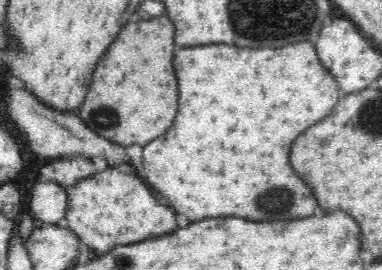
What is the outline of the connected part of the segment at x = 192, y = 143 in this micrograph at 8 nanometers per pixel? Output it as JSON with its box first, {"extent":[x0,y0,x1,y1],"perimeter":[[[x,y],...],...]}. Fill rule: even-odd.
{"extent":[142,42,339,222],"perimeter":[[[309,42],[291,44],[285,48],[233,48],[229,44],[209,44],[209,46],[197,46],[197,48],[183,48],[175,54],[173,66],[177,68],[177,80],[179,80],[179,112],[173,122],[173,126],[159,136],[157,140],[149,142],[142,151],[143,168],[148,183],[155,186],[163,198],[177,210],[177,214],[185,214],[191,222],[203,220],[203,218],[217,218],[217,216],[245,216],[247,220],[293,220],[293,216],[311,216],[317,210],[317,200],[313,198],[313,192],[303,184],[303,180],[295,174],[295,170],[289,166],[289,150],[293,140],[315,122],[323,120],[331,114],[331,110],[339,102],[339,88],[333,76],[321,68],[321,62],[317,60],[315,46]]]}

